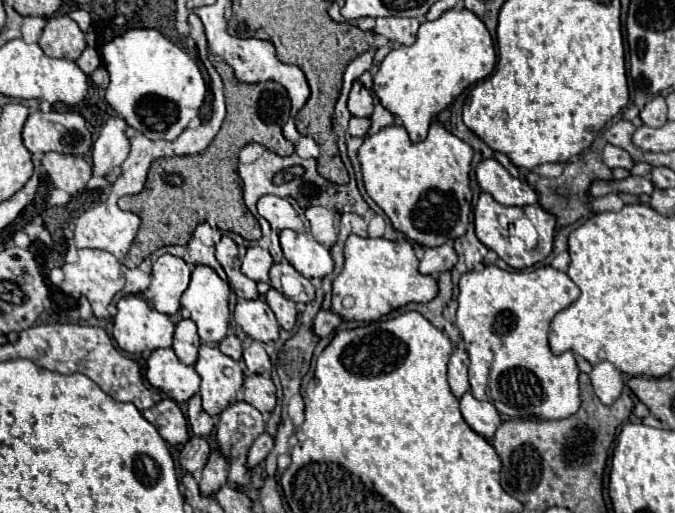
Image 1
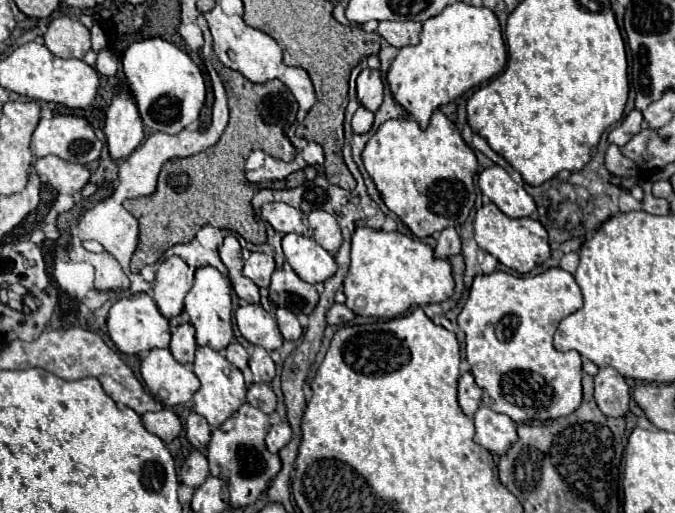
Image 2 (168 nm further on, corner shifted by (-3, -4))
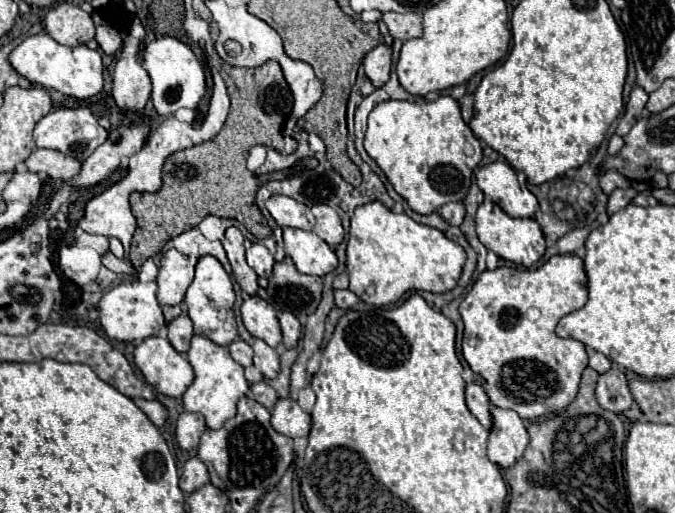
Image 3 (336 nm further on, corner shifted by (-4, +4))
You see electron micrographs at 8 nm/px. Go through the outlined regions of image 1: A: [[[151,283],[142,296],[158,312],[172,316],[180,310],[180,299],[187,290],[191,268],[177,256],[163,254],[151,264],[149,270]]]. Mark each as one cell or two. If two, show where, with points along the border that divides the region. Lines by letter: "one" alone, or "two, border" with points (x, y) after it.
A: one

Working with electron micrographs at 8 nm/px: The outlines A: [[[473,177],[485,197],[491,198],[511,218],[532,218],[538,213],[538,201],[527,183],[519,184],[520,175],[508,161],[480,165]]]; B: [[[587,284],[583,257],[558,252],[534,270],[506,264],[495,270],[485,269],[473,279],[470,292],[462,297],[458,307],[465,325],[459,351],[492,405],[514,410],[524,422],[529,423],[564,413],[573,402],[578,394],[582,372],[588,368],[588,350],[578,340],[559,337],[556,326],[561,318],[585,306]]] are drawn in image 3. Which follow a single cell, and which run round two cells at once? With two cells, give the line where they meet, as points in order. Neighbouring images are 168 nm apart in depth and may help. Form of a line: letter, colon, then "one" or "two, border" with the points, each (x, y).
A: one
B: one

